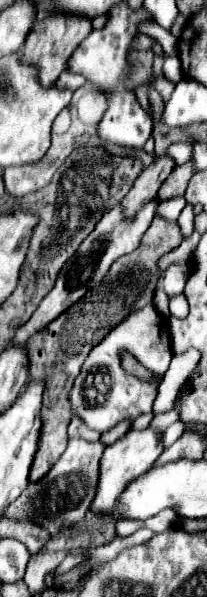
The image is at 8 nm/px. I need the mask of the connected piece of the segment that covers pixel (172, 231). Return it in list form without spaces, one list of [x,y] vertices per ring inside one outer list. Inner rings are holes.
[[[160,216],[154,218],[152,226],[144,234],[140,246],[118,258],[106,280],[92,288],[88,294],[84,294],[74,306],[70,306],[66,312],[62,312],[56,320],[52,320],[48,326],[38,330],[28,340],[28,358],[30,358],[30,376],[32,380],[44,380],[46,392],[44,392],[44,406],[42,406],[42,436],[40,446],[36,452],[36,460],[30,470],[30,482],[38,482],[48,474],[48,470],[54,466],[54,462],[64,454],[66,450],[66,428],[70,422],[70,390],[74,384],[74,378],[78,376],[84,360],[92,352],[94,346],[102,342],[102,338],[118,326],[128,314],[140,310],[142,306],[152,304],[154,292],[158,288],[158,260],[178,248],[182,242],[180,226],[176,222],[168,222]],[[66,346],[66,348],[64,348]]]

